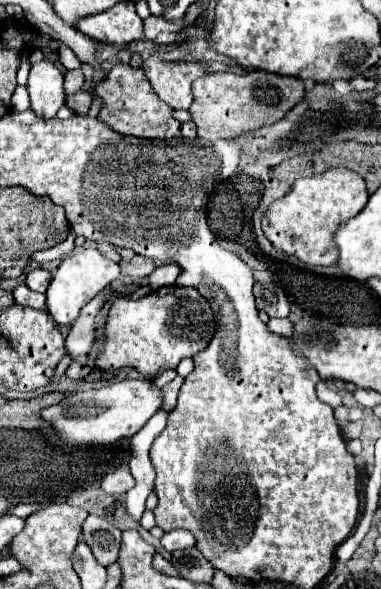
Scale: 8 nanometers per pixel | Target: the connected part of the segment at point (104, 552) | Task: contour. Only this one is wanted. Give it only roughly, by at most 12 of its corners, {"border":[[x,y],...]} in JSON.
{"border":[[98,515],[84,521],[84,541],[98,563],[118,559],[120,529]]}

